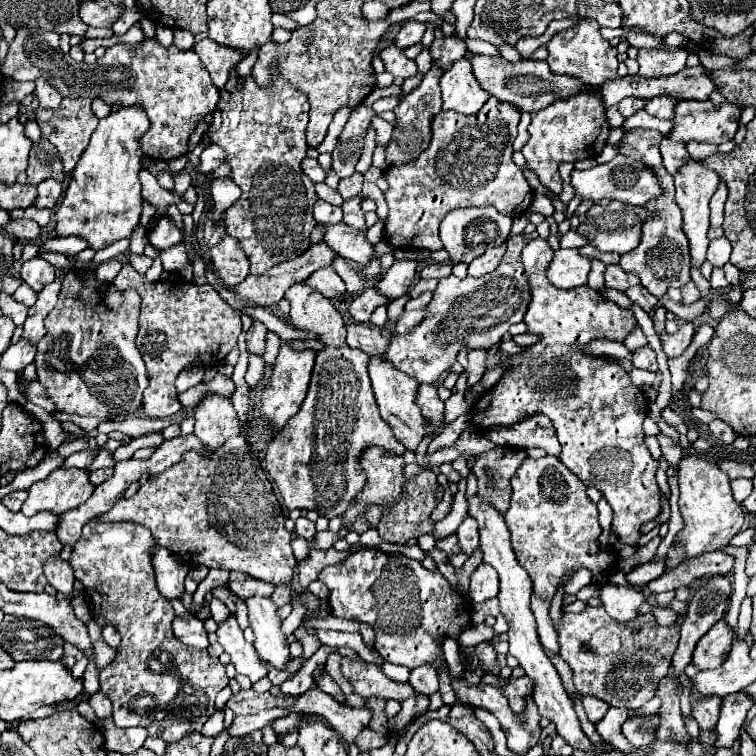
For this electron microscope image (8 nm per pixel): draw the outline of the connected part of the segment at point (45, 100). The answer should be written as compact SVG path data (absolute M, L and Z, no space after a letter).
M38 77L34 83L36 83L36 95L38 95L40 107L46 107L46 109L50 107L50 109L54 109L56 105L60 105L62 95L56 93L56 89L54 89L48 81L44 81L44 79Z

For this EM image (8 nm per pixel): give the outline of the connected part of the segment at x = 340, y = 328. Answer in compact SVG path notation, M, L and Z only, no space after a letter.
M300 282L286 292L290 301L290 321L296 329L314 331L326 345L316 357L308 395L300 411L274 437L266 451L266 469L278 491L292 509L316 511L320 517L332 519L348 507L350 499L364 487L364 471L360 469L360 453L368 445L378 445L390 453L402 455L406 449L392 437L392 429L380 417L368 377L368 355L346 345L346 327L342 315L330 299L320 291Z

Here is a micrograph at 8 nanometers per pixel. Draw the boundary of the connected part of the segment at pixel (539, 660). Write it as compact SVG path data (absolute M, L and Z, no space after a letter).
M478 495L468 499L468 515L472 515L478 521L478 527L480 527L480 549L484 551L484 563L492 565L498 571L498 575L500 575L498 599L500 599L502 615L508 619L510 655L514 655L520 661L520 665L526 671L526 675L534 681L532 699L536 701L540 715L542 717L550 717L550 721L558 729L558 735L562 739L566 739L570 747L582 749L582 751L592 751L592 743L580 729L580 721L576 717L574 705L572 705L570 697L566 695L566 691L562 687L558 671L554 669L554 665L550 663L550 659L544 655L544 651L540 647L540 637L536 633L536 621L534 621L534 615L530 611L532 581L530 581L528 573L526 573L526 569L522 569L522 565L516 561L516 557L512 553L510 531L508 531L508 525L504 521L504 515L498 513L490 503L482 501Z

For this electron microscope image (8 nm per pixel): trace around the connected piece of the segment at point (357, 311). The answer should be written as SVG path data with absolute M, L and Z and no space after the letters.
M366 289L364 293L360 293L352 303L350 303L350 317L354 323L368 323L370 315L376 307L384 305L384 299L374 291L374 289Z

